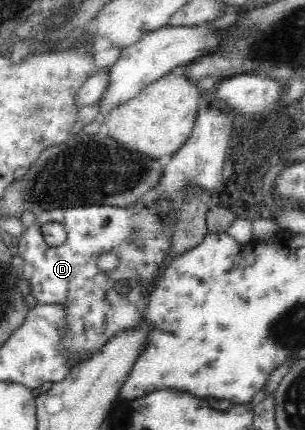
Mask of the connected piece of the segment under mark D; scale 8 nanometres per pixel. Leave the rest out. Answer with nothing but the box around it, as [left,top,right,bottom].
[18,201,175,361]

